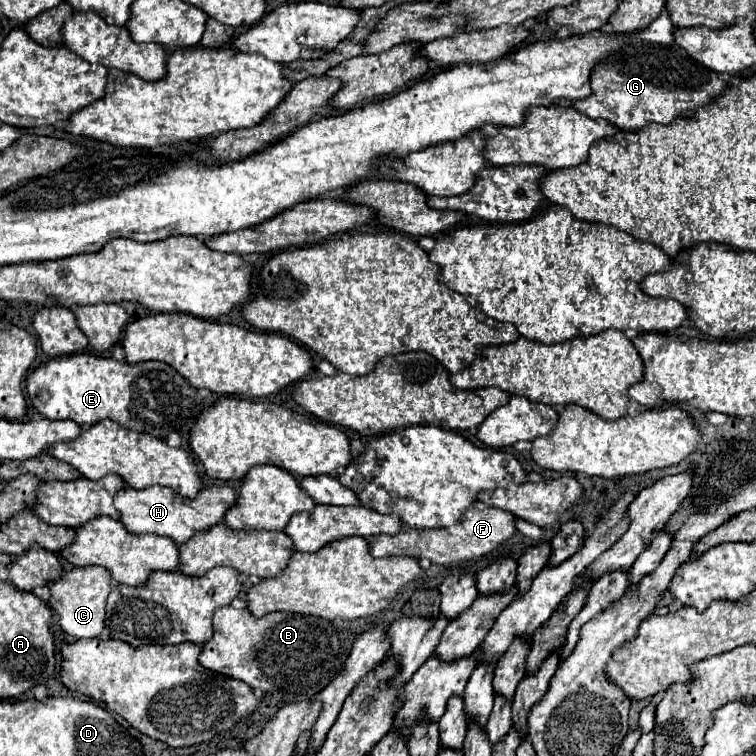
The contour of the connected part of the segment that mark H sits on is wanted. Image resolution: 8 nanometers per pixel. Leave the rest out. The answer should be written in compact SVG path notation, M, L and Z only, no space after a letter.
M150 486L142 490L122 488L114 496L114 506L120 512L120 522L132 534L156 534L174 540L176 544L186 542L196 532L204 532L214 524L220 524L226 510L236 502L236 492L230 486L208 486L202 488L194 498L184 498L174 490L162 486Z

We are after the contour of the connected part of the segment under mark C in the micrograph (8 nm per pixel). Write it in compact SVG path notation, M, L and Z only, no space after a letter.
M82 566L64 570L56 582L46 584L50 590L48 606L54 614L58 614L58 626L62 632L74 638L98 638L104 630L106 618L106 598L108 590L112 590L112 578L108 578L108 570L100 570L96 566Z

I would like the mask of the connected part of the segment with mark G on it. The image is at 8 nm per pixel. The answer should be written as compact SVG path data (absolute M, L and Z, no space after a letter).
M632 42L598 62L590 72L590 86L592 94L574 100L572 108L592 120L608 120L618 130L638 130L648 122L668 124L672 118L708 104L728 88L714 70L688 58L680 46L662 46L654 42Z

